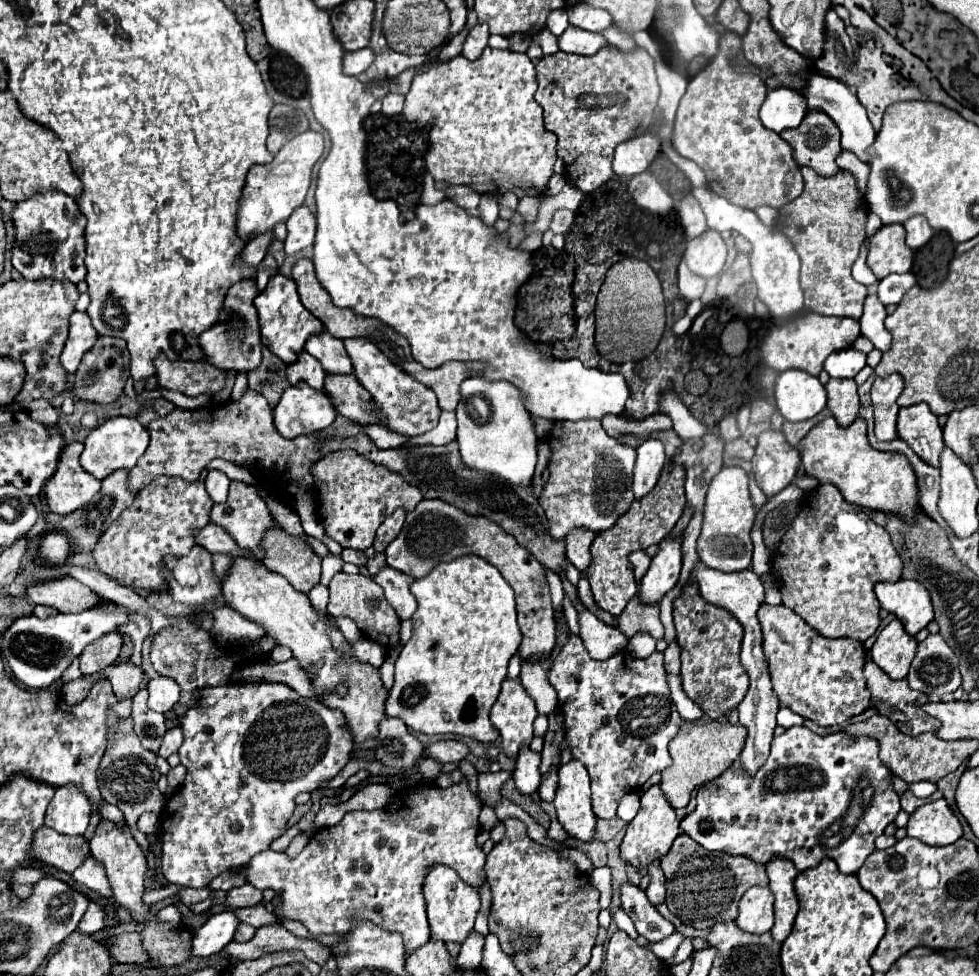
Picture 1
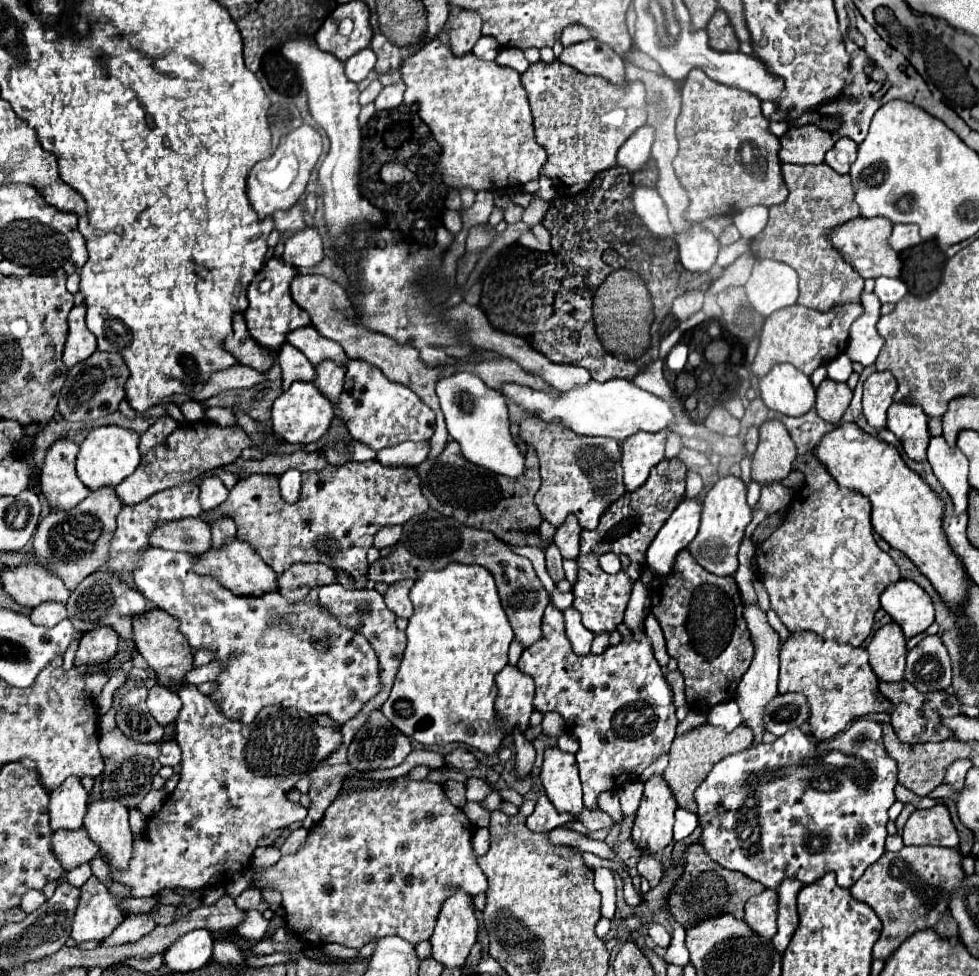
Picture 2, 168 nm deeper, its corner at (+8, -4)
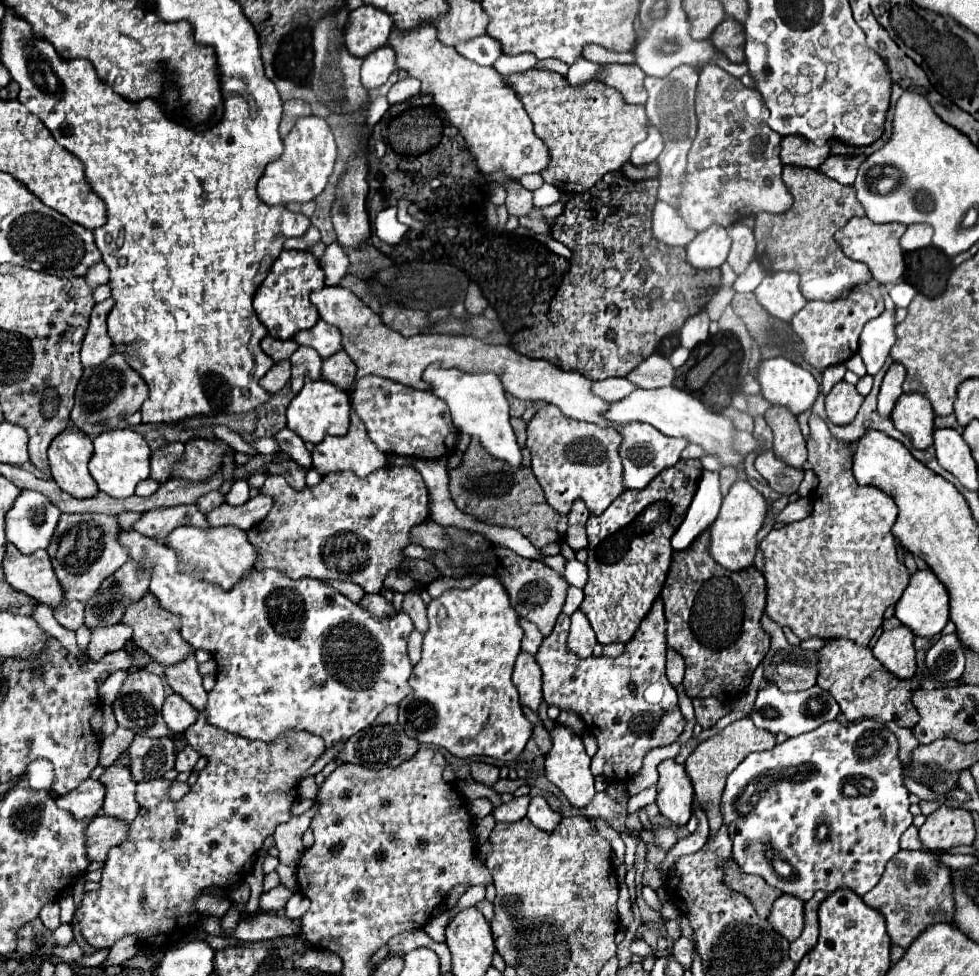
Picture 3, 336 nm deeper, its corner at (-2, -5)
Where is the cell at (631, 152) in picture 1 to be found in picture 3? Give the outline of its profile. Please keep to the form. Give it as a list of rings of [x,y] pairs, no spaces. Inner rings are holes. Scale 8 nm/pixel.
[[[649,126],[647,140],[643,140],[641,144],[637,144],[637,146],[633,148],[633,152],[631,152],[631,162],[633,162],[635,166],[655,162],[661,152],[663,152],[663,138],[661,138],[659,130],[655,130],[655,126]]]

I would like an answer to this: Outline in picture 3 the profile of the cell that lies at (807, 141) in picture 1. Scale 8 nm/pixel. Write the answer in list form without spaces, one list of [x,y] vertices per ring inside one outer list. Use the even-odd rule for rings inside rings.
[[[785,136],[781,140],[781,160],[791,166],[819,168],[831,154],[831,142],[817,146],[815,142],[805,142],[797,136]]]

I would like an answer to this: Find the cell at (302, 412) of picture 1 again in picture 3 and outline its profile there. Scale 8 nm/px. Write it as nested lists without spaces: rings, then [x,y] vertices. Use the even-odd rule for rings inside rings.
[[[307,380],[303,390],[287,406],[287,428],[301,436],[303,442],[319,444],[327,434],[343,436],[349,428],[349,394],[325,380]]]

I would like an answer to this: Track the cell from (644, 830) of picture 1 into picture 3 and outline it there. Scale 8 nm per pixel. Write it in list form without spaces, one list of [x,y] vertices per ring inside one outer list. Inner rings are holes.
[[[663,760],[659,764],[659,782],[657,782],[657,808],[663,818],[673,826],[687,826],[693,806],[693,786],[685,774],[683,764],[673,760]]]

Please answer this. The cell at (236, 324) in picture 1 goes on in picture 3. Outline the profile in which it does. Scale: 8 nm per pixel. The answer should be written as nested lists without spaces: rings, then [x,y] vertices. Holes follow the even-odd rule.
[[[265,336],[265,338],[261,340],[261,348],[263,348],[263,352],[265,352],[269,358],[273,358],[273,362],[277,364],[277,362],[289,358],[299,346],[297,346],[295,340],[287,340],[287,342],[285,342],[285,340],[275,340],[275,338],[271,338],[271,336]]]

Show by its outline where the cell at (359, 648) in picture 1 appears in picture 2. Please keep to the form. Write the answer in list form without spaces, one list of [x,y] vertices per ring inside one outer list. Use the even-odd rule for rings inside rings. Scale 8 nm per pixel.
[[[151,547],[141,553],[137,569],[133,571],[133,581],[137,591],[149,601],[179,619],[179,631],[193,649],[209,649],[215,651],[215,661],[229,661],[229,667],[225,667],[215,679],[215,691],[209,693],[211,701],[221,707],[225,717],[249,725],[263,707],[281,705],[307,711],[313,717],[329,715],[339,725],[345,725],[345,721],[353,719],[353,715],[357,715],[363,705],[381,691],[377,655],[369,641],[361,637],[361,633],[339,625],[319,601],[315,603],[309,597],[303,597],[301,601],[285,601],[279,591],[261,597],[233,595],[229,589],[213,581],[213,577],[197,575],[193,563],[193,555],[189,553]]]

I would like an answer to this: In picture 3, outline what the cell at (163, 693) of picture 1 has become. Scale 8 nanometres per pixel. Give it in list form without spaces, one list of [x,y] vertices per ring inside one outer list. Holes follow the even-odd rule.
[[[171,694],[163,704],[163,720],[173,732],[183,732],[197,720],[197,712],[183,696]]]

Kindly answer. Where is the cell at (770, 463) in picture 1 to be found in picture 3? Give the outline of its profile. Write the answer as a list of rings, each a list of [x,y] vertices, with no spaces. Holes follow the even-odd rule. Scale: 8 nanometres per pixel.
[[[771,406],[765,412],[765,420],[773,430],[773,454],[777,460],[785,462],[791,468],[803,468],[807,462],[807,448],[805,438],[801,436],[797,418],[783,410],[781,406]]]

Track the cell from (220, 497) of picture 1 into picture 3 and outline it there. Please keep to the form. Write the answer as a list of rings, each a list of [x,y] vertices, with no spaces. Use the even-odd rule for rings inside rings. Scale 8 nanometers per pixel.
[[[235,480],[231,490],[225,496],[225,502],[231,504],[231,506],[241,506],[247,500],[249,500],[249,486],[247,486],[247,482],[245,480]]]

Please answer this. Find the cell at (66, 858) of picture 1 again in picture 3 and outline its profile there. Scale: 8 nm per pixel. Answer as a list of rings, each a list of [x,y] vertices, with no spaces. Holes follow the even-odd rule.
[[[97,816],[91,820],[91,824],[85,828],[85,848],[89,860],[101,860],[105,862],[109,848],[117,846],[127,838],[127,826],[123,822],[115,822],[115,818]]]

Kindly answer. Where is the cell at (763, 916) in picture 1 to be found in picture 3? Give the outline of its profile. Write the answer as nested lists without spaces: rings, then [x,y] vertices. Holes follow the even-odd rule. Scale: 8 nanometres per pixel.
[[[781,894],[773,902],[773,908],[767,920],[775,930],[779,930],[781,936],[793,942],[795,938],[799,938],[803,930],[803,900],[789,894]]]

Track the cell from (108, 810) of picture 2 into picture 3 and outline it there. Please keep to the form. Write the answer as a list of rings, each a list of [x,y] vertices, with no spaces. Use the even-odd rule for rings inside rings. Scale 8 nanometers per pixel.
[[[111,764],[99,780],[107,790],[101,814],[131,824],[139,814],[139,802],[135,800],[135,782],[129,768]]]

